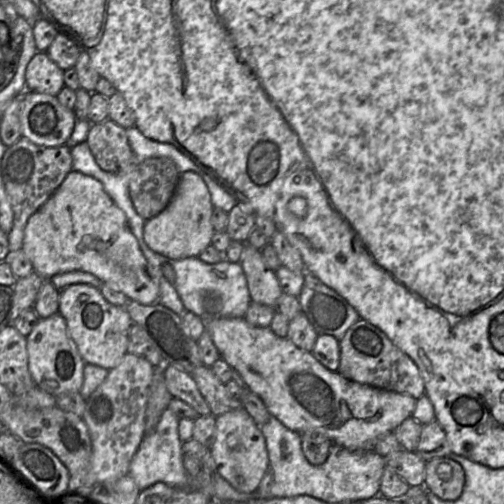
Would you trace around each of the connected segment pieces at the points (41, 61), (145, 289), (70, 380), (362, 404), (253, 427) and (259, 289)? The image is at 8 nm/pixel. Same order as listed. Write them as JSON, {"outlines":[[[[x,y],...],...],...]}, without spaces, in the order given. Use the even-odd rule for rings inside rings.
{"outlines":[[[[38,51],[26,69],[27,90],[57,96],[64,84],[64,70],[47,55]]],[[[72,170],[46,201],[28,220],[24,231],[22,252],[33,265],[33,272],[45,279],[72,271],[83,271],[124,293],[129,300],[143,305],[158,303],[162,270],[151,267],[138,241],[131,232],[125,213],[114,203],[96,178]]],[[[60,313],[41,318],[26,336],[28,367],[36,386],[57,396],[79,392],[84,382],[84,365],[77,346],[69,336],[66,321]]],[[[244,317],[215,318],[204,322],[205,330],[210,335],[220,357],[241,375],[250,391],[261,398],[270,415],[292,431],[299,434],[321,433],[334,445],[351,451],[374,451],[374,445],[379,436],[393,432],[414,412],[417,399],[411,395],[383,390],[347,379],[338,371],[326,368],[311,352],[299,348],[287,337],[277,336],[270,327],[253,326]]],[[[242,407],[216,417],[216,437],[210,447],[215,471],[235,490],[255,493],[269,469],[269,456],[261,428]]],[[[244,243],[239,263],[246,277],[251,301],[276,307],[283,291],[275,272],[266,266],[261,251]]]]}

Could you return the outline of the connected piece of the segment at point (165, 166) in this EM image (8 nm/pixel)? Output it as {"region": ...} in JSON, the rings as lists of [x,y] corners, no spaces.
{"region":[[[110,119],[92,123],[86,142],[102,170],[119,175],[127,181],[130,199],[140,217],[147,221],[167,207],[180,177],[175,163],[170,158],[154,157],[138,160],[130,148],[126,129]]]}

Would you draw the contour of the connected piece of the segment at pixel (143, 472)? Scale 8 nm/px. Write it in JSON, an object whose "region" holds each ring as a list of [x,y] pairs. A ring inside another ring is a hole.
{"region":[[[166,409],[162,413],[155,431],[143,437],[129,466],[129,474],[140,491],[157,482],[165,483],[174,488],[190,486],[190,477],[183,465],[182,441],[178,432],[179,420],[171,410]]]}

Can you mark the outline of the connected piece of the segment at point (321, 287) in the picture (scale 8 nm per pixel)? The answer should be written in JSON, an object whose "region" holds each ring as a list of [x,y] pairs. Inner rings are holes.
{"region":[[[304,273],[304,284],[298,300],[316,332],[332,335],[338,341],[361,319],[345,298],[311,273]]]}

